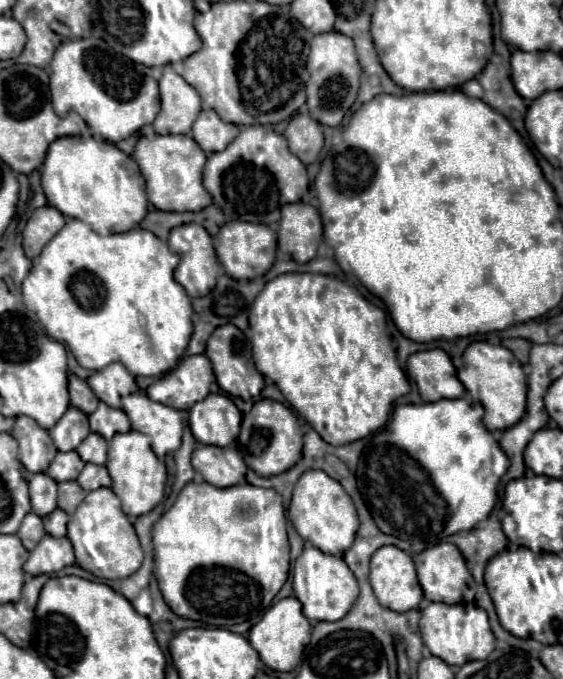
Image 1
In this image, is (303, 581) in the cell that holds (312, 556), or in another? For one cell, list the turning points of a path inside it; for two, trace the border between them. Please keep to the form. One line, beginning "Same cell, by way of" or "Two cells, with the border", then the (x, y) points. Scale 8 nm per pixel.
Same cell, by way of (299, 570)

